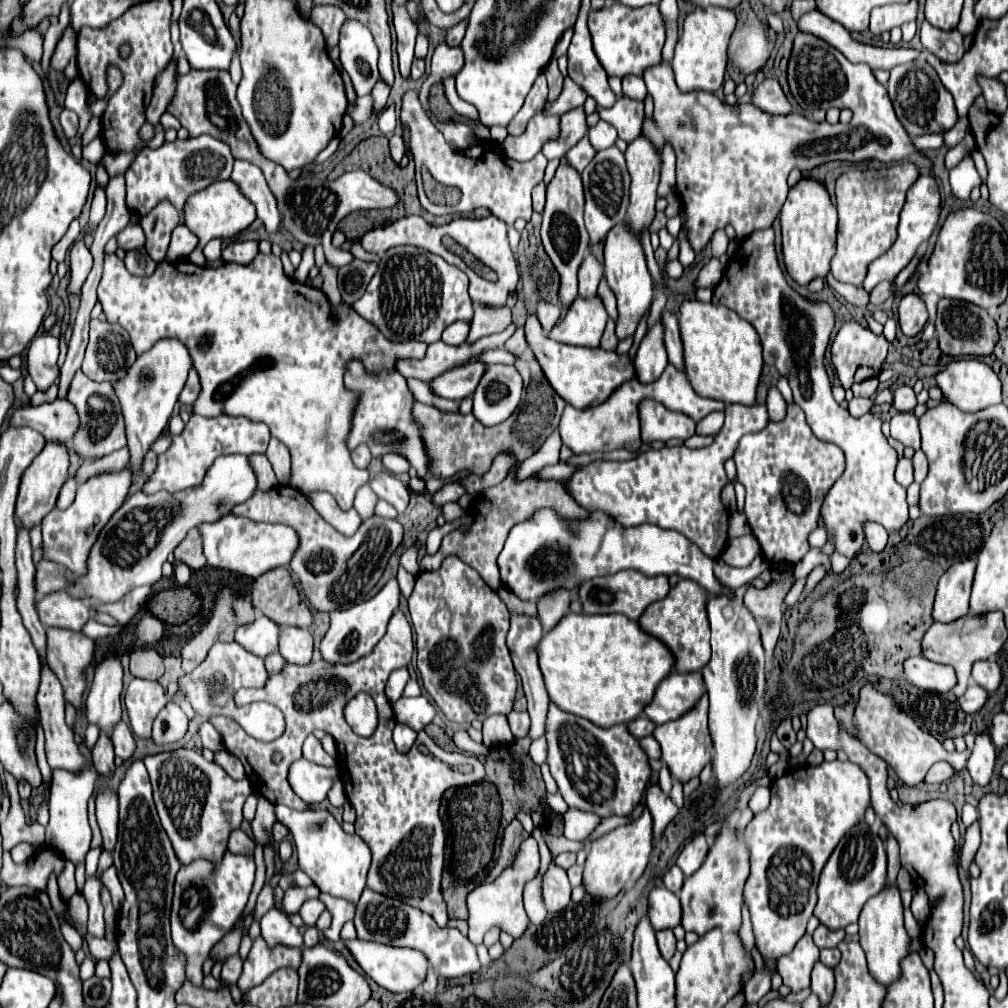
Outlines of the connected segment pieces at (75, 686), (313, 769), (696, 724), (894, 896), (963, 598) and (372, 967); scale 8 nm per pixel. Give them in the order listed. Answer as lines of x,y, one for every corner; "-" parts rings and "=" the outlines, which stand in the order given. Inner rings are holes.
48,629
48,667
56,673
70,705
80,707
86,689
84,669
92,663
94,641
76,631
=
298,759
296,763
292,763
288,771
288,783
292,791
308,805
324,801
336,777
338,777
336,767
322,767
306,759
=
704,693
700,701
690,711
686,711
680,719
658,725
652,737
660,743
662,759
666,761
668,769
676,779
686,783
688,779
700,775
700,771
704,769
706,763
710,763
710,757
712,757
712,739
708,735
708,695
=
892,885
892,887
884,887
878,895
868,899
858,921
860,923
860,945
866,953
868,969
872,977
884,987
900,977
900,961
908,955
910,937
906,935
906,929
904,929
902,911
904,909
902,909
900,891
896,885
=
958,561
938,581
932,619
938,623
952,623
968,613
968,599
974,579
974,561
=
346,939
344,945
354,955
356,963
362,967
362,971
372,981
376,981
380,987
384,987
384,989
388,989
392,993
414,991
426,977
428,959
420,951
392,947
392,945
382,945
382,943
368,943
368,941
360,941
360,939

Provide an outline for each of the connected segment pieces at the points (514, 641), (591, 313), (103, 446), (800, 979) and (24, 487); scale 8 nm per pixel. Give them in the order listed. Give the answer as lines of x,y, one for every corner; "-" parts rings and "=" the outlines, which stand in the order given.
512,615
512,625
510,625
510,631
508,631
508,649
510,649
512,661
514,661
516,673
522,679
524,693
526,693
526,699
528,699
528,713
530,713
530,719
532,719
532,725
530,725
530,731
528,731
530,739
538,739
546,733
546,713
548,713
548,705
550,705
550,699
548,699
548,693
546,693
546,687
544,687
544,681
542,681
542,673
540,673
540,667
538,667
538,657
534,655
534,647
538,645
542,635
544,633
542,633
540,621
536,617
=
598,295
590,299
578,297
566,311
564,319
558,325
554,325
550,337
566,345
598,347
606,321
608,313
=
76,371
74,381
68,391
68,401
76,407
80,427
72,439
72,449
76,455
84,461
98,459
104,455
110,455
116,449
122,449
126,445
126,431
124,431
124,419
118,407
118,399
114,395
114,389
110,383
96,383
88,379
82,371
=
805,934
790,955
778,959
778,973
792,991
810,987
810,971
818,959
818,947
810,934
=
46,441
44,449
40,451
40,455
36,455
36,459
32,461
32,465
24,471
22,475
22,483
20,483
20,493
18,493
18,501
16,501
16,519
30,529
32,525
38,525
42,521
42,517
54,509
56,497
60,487
66,483
68,479
68,465
70,465
70,447
66,443
56,443
56,441

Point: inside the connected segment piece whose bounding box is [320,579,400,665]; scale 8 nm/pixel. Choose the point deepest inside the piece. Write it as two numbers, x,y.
353,633

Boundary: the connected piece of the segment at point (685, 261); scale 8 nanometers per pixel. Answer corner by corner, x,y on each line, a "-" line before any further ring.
680,231
680,237
678,237
678,241
680,241
680,263
684,265
684,267
688,267
688,265
692,265
692,261
694,261
694,251
692,251
692,247
690,247
690,243
686,241
686,237
684,237
684,231

